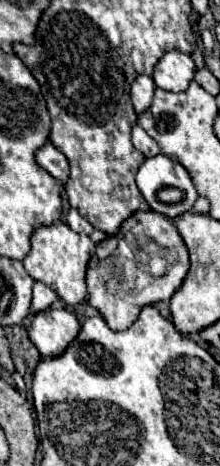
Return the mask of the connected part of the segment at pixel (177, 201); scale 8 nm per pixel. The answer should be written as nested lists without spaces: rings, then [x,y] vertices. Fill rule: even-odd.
[[[159,154],[159,156],[153,156],[153,158],[147,158],[139,172],[137,172],[137,186],[143,194],[143,198],[147,200],[147,204],[151,206],[151,210],[167,216],[169,220],[181,216],[183,212],[189,212],[197,200],[197,190],[191,182],[191,176],[189,172],[185,172],[185,168],[181,164],[177,164],[175,160],[171,160],[169,156],[165,154]]]

